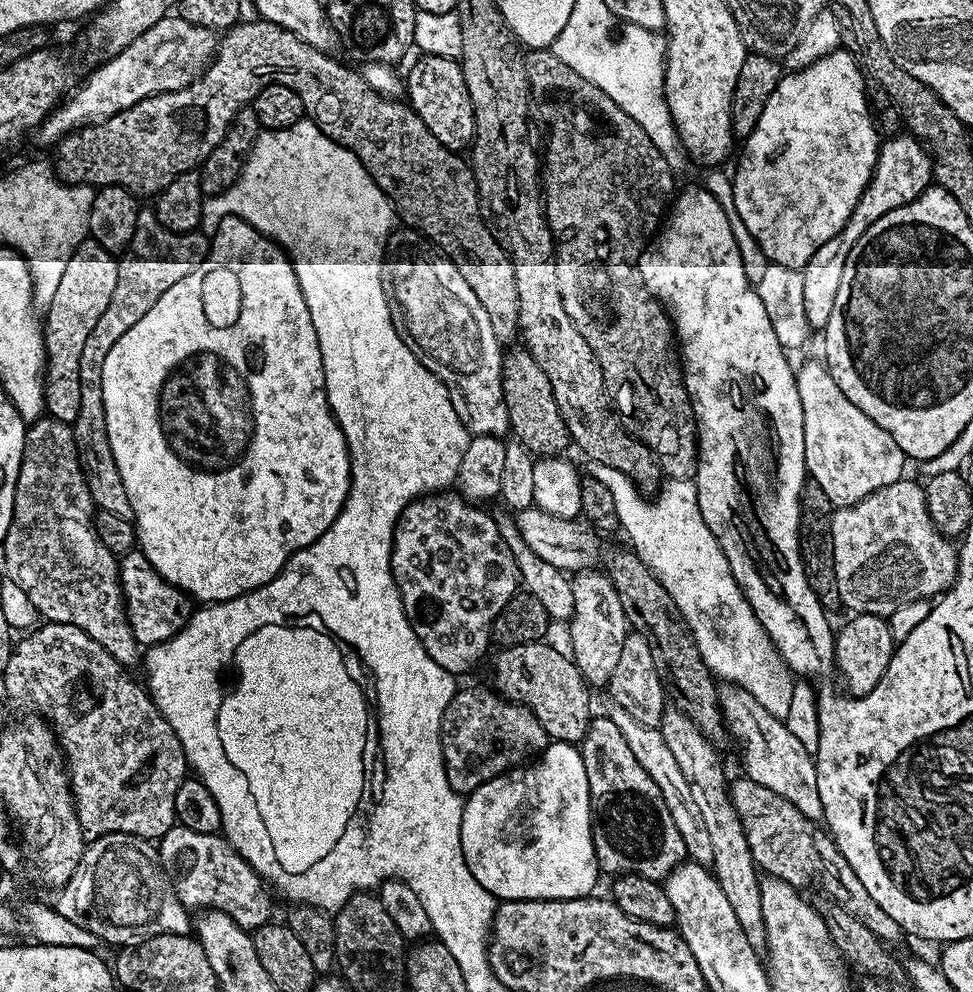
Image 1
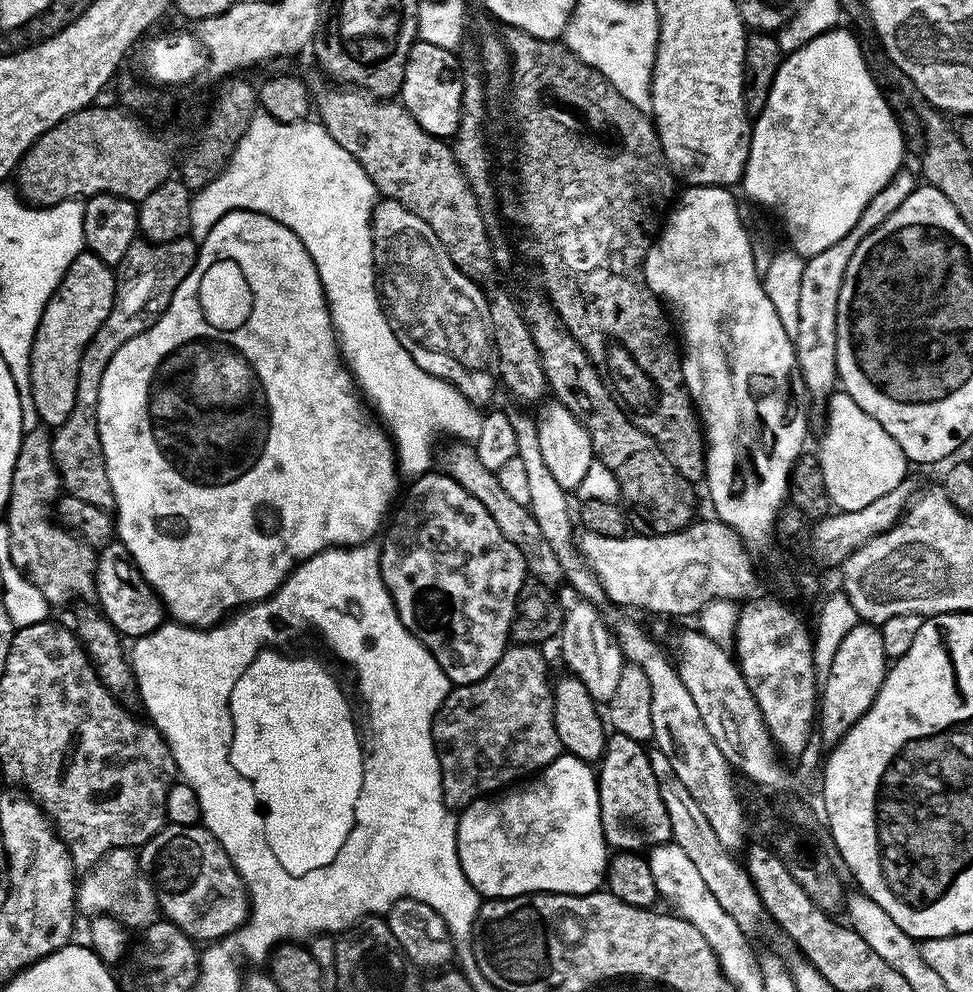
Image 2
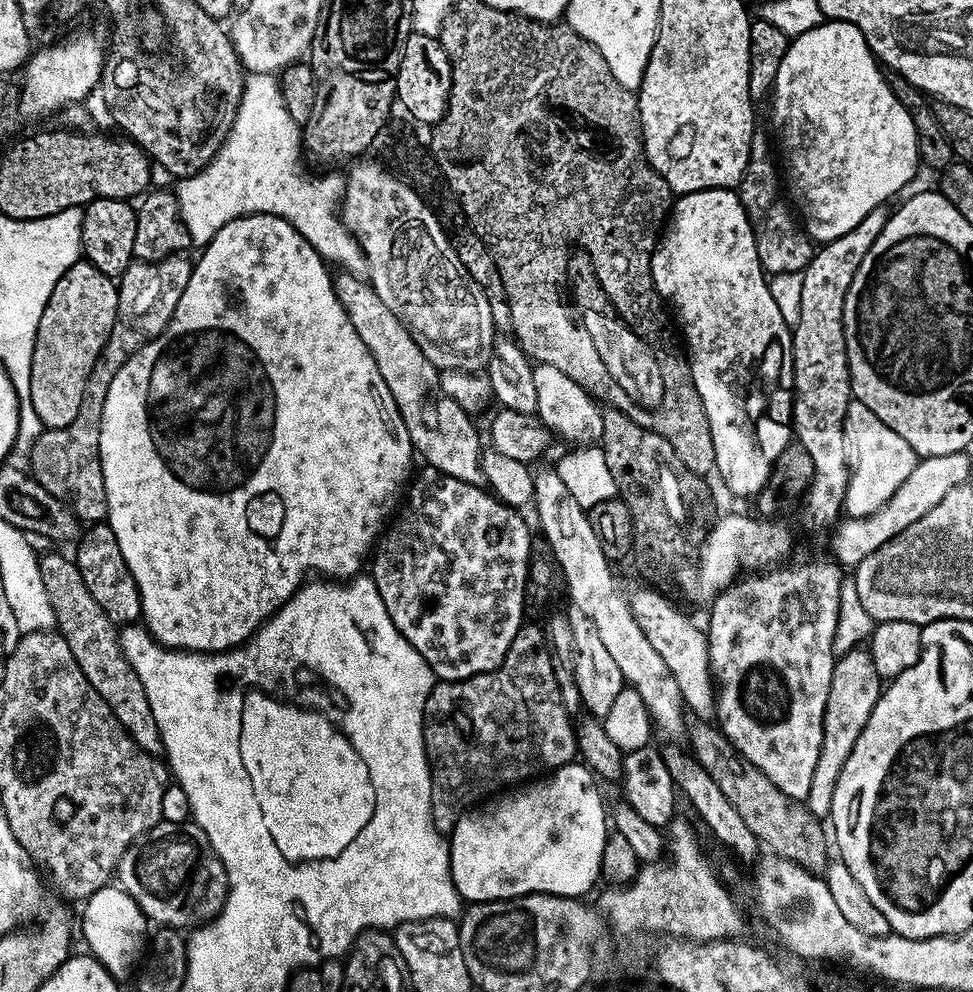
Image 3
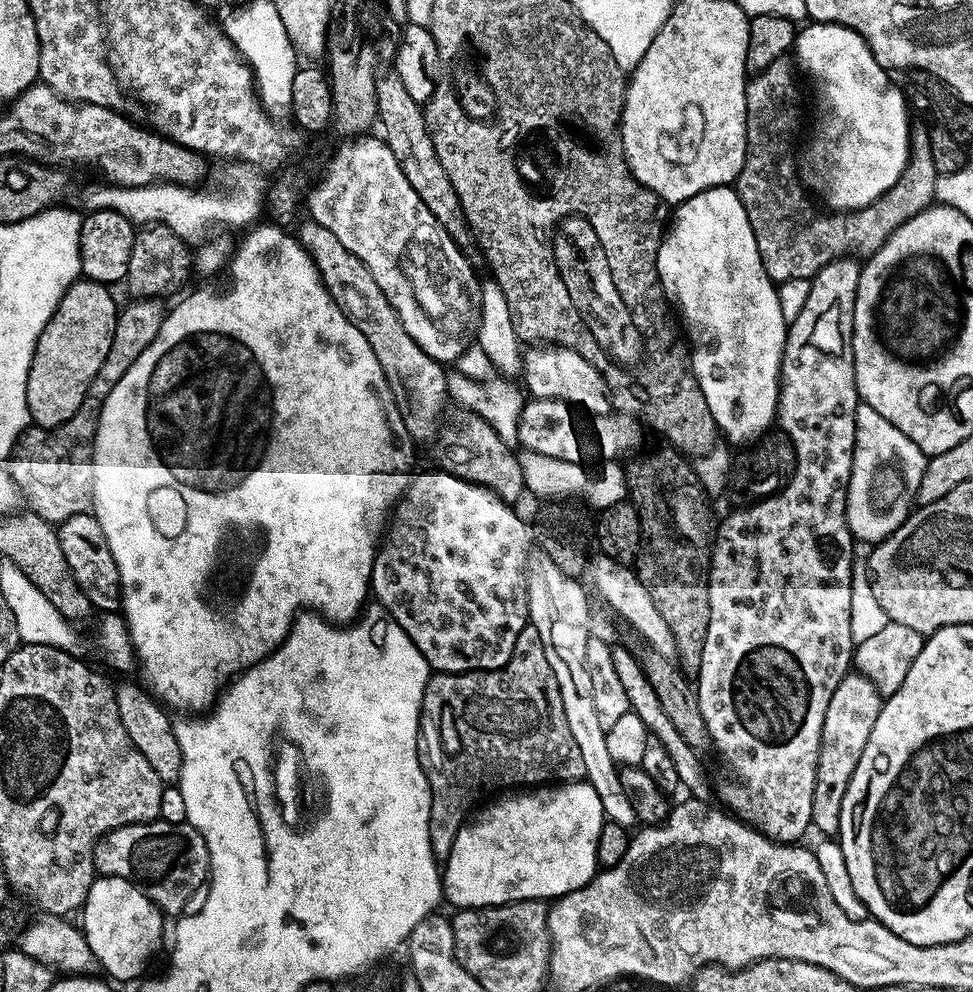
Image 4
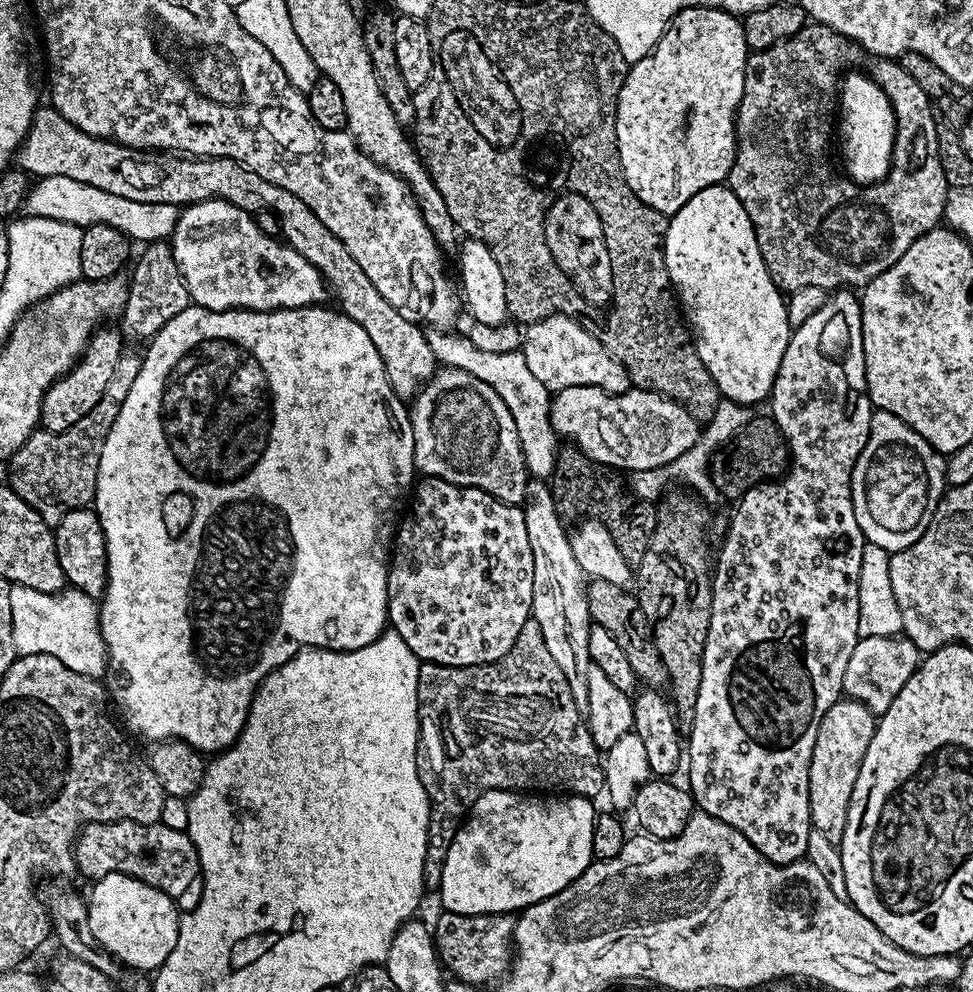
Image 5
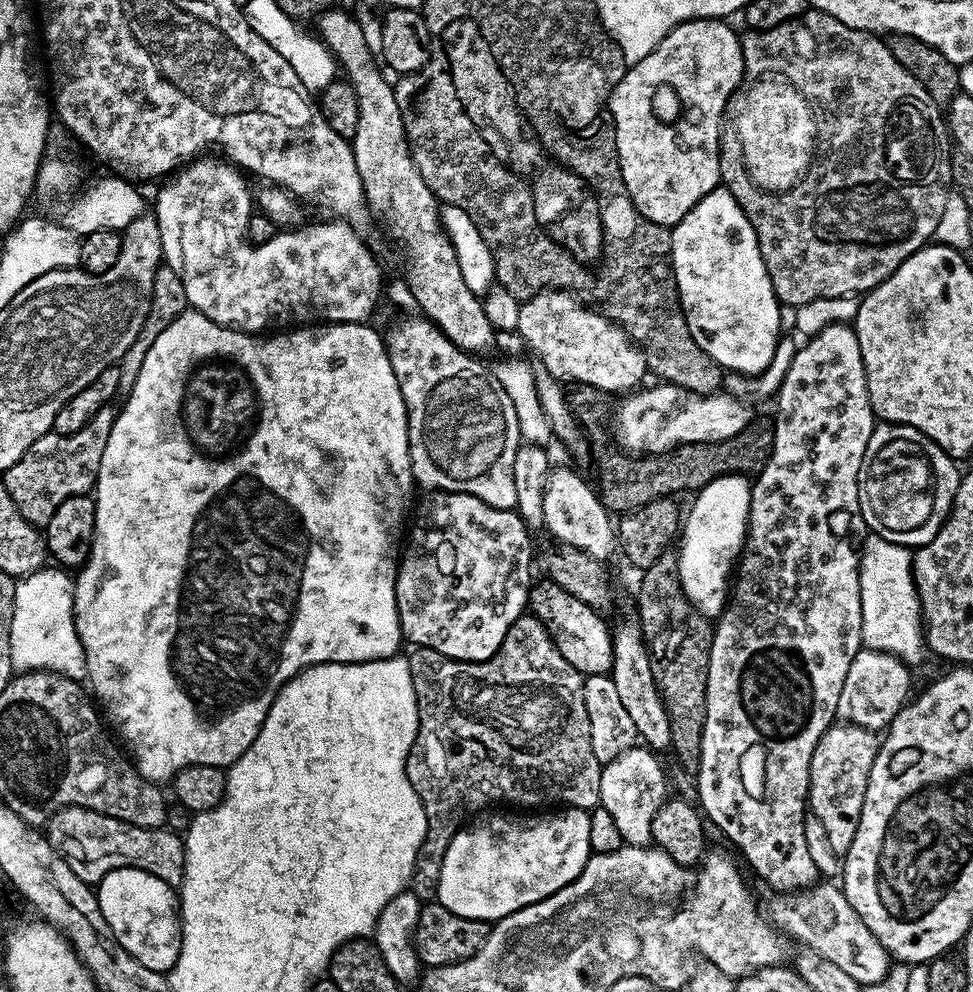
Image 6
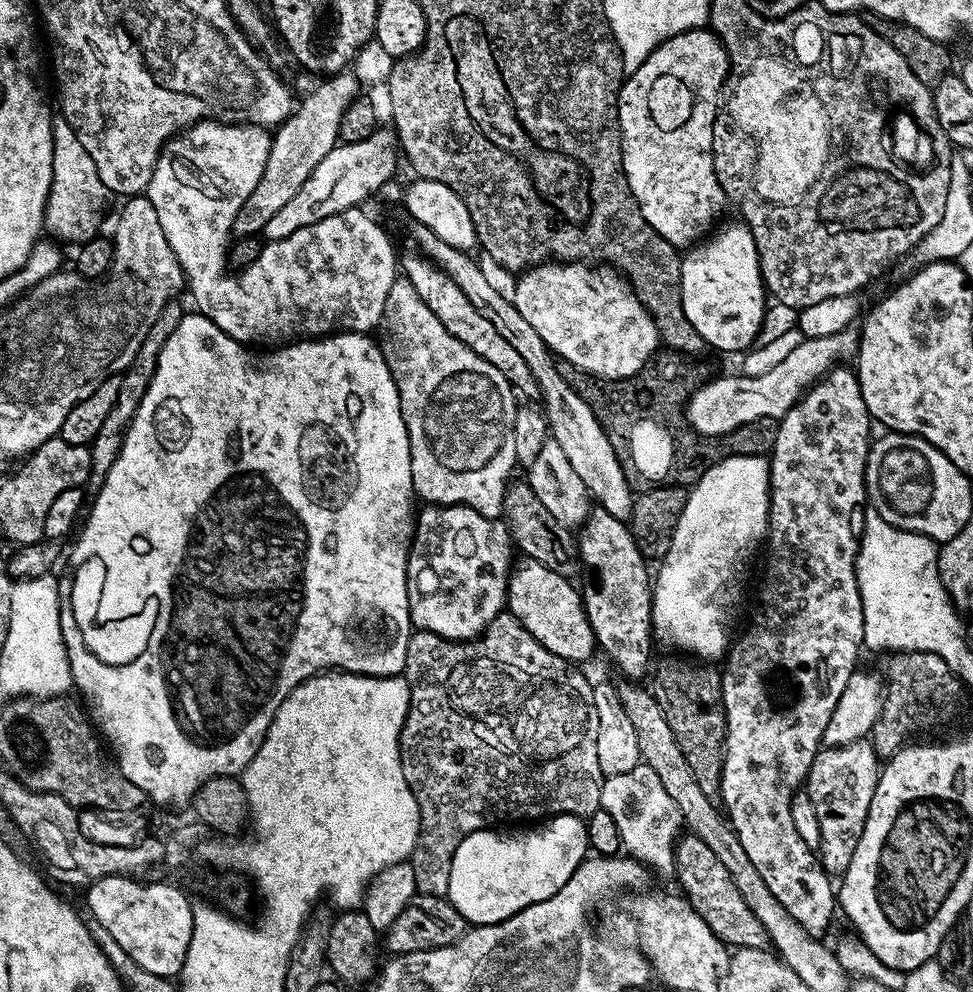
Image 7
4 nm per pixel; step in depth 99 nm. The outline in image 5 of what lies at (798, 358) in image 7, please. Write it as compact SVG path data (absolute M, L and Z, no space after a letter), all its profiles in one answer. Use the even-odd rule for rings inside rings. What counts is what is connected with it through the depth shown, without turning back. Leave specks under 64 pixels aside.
M598 386L559 389L551 397L549 422L557 437L565 436L592 461L628 474L673 462L698 442L702 431L695 418L668 396L643 390L610 394Z

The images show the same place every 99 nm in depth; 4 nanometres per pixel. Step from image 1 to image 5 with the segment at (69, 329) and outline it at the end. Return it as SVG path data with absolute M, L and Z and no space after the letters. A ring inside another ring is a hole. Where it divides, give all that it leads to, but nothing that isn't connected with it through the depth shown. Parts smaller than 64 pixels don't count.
M104 326L100 333L93 335L88 341L87 351L80 357L79 361L72 367L66 375L55 380L50 386L50 390L44 395L42 410L40 411L40 424L45 432L61 432L70 430L74 422L86 418L94 406L98 406L98 398L106 394L106 385L110 383L110 378L114 378L114 370L118 366L122 355L120 340L122 336L116 332L112 326Z

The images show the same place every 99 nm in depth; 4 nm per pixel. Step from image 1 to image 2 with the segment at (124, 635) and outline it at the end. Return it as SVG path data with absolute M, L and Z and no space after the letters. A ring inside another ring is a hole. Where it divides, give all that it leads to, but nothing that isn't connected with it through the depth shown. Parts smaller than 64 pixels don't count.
M37 426L25 432L20 439L6 509L6 523L10 534L8 559L26 573L34 586L38 586L49 605L56 606L70 603L72 592L76 596L93 595L97 553L52 516L48 517L48 503L52 504L62 496L60 475L52 457L52 437L53 433L47 427Z

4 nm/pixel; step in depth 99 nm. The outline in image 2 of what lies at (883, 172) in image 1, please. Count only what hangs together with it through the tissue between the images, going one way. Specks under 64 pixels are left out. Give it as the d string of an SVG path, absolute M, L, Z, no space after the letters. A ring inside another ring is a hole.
M901 170L898 174L894 174L894 178L890 178L890 182L886 182L886 186L882 186L882 190L878 190L878 194L870 198L870 202L866 202L866 210L858 214L858 222L854 222L850 234L838 238L834 246L826 246L822 254L814 254L805 259L798 302L798 334L794 337L794 343L796 366L800 377L804 379L804 387L809 397L827 398L832 395L838 384L836 311L838 294L842 290L842 278L846 278L846 266L850 266L850 257L854 254L858 242L862 242L862 238L866 238L870 230L878 230L878 226L882 226L882 222L886 222L886 218L890 218L890 214L894 214L894 210L898 210L898 206L902 206L906 198L910 198L910 194L918 186L917 177L913 176L908 173L908 170Z

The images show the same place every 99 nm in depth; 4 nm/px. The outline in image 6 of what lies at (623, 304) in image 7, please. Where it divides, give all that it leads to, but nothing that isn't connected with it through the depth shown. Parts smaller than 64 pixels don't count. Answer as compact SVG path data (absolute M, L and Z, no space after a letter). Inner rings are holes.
M545 290L537 296L530 297L520 305L516 332L526 343L532 347L532 352L541 360L543 371L556 380L569 382L573 385L589 384L600 388L607 394L620 392L628 394L637 387L636 384L648 372L648 363L644 360L644 354L633 344L631 338L624 333L619 324L601 314L595 307L587 303L579 304L577 297L567 290Z

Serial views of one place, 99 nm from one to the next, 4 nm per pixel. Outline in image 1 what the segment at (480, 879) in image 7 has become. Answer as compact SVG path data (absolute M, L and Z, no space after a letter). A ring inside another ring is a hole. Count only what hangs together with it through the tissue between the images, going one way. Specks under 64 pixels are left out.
M549 743L527 766L511 768L467 793L460 840L466 846L496 844L496 884L504 888L504 900L591 897L598 865L592 841L590 786L579 747Z

